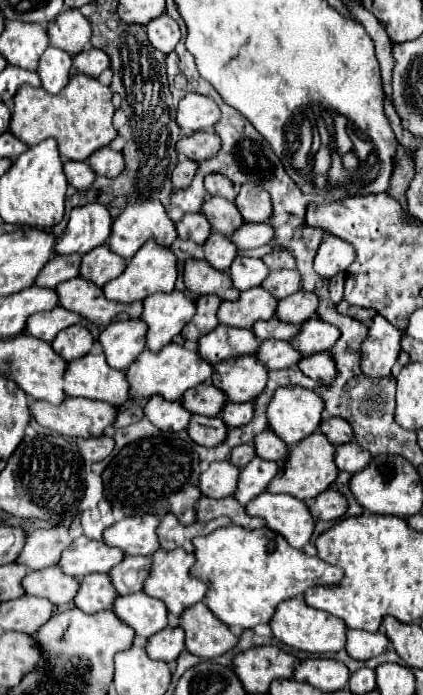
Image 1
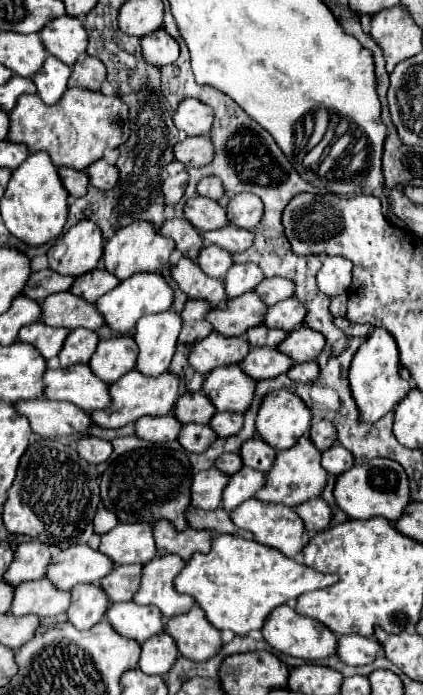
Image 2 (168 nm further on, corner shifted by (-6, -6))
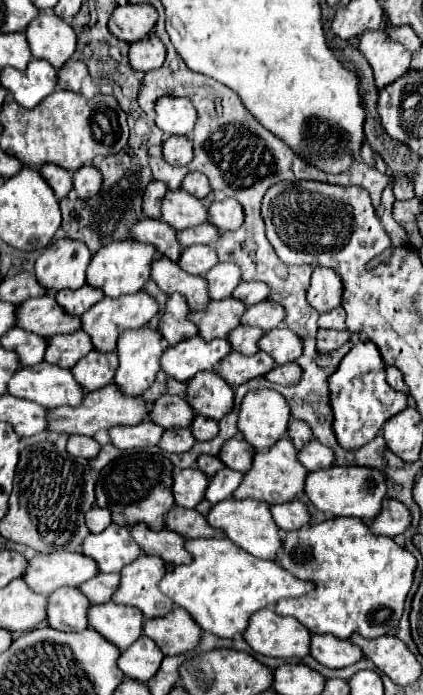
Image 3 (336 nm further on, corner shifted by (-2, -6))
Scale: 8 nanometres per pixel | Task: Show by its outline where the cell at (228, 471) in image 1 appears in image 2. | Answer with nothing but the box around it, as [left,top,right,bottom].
[191,467,229,509]

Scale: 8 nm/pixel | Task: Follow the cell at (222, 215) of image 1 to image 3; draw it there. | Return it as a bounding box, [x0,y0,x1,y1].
[163,189,207,231]

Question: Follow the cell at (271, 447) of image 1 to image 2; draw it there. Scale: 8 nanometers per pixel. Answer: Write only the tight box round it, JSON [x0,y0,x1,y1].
[241,437,277,471]

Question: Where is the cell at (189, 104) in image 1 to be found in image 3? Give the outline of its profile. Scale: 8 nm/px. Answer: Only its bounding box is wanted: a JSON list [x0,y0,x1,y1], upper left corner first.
[155,97,197,135]

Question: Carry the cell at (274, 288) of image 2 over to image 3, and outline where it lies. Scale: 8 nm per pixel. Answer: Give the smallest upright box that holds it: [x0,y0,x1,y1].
[231,283,269,307]

